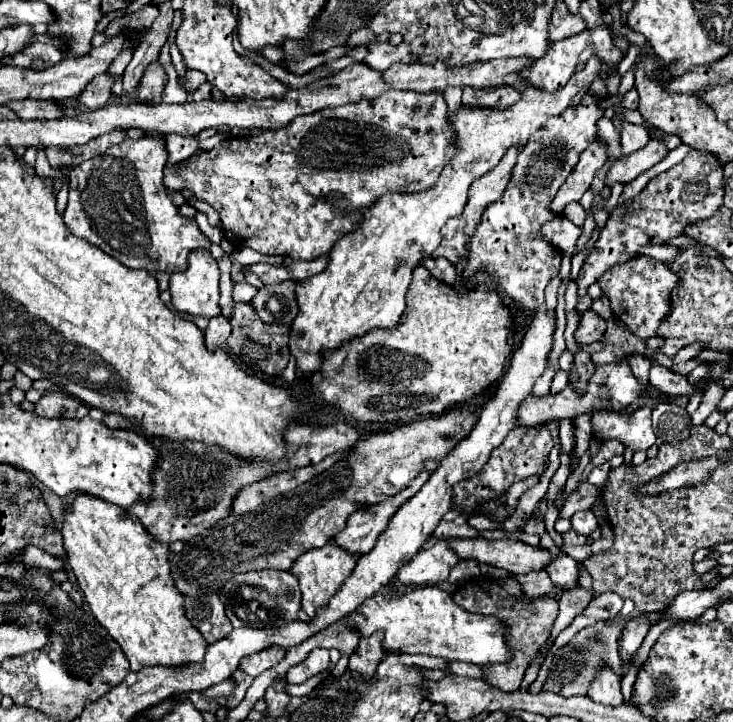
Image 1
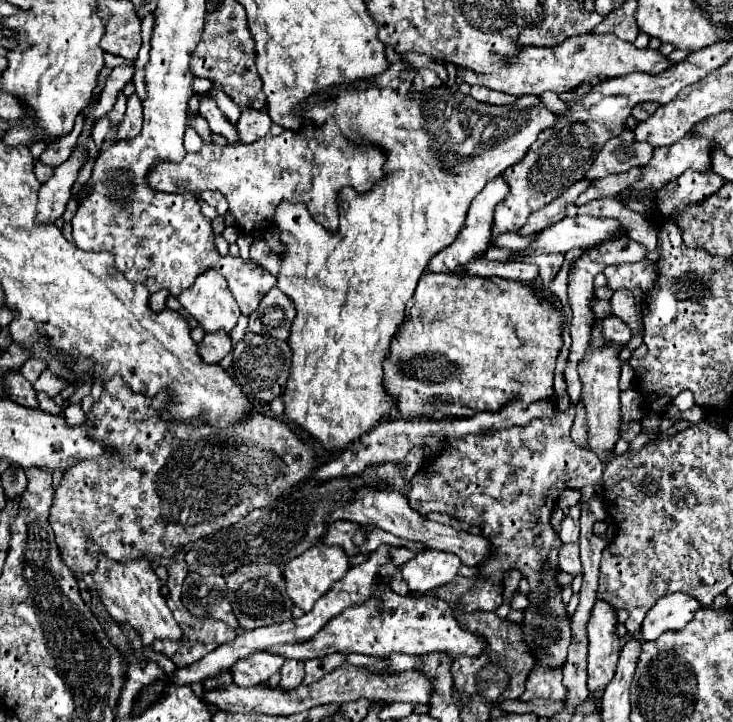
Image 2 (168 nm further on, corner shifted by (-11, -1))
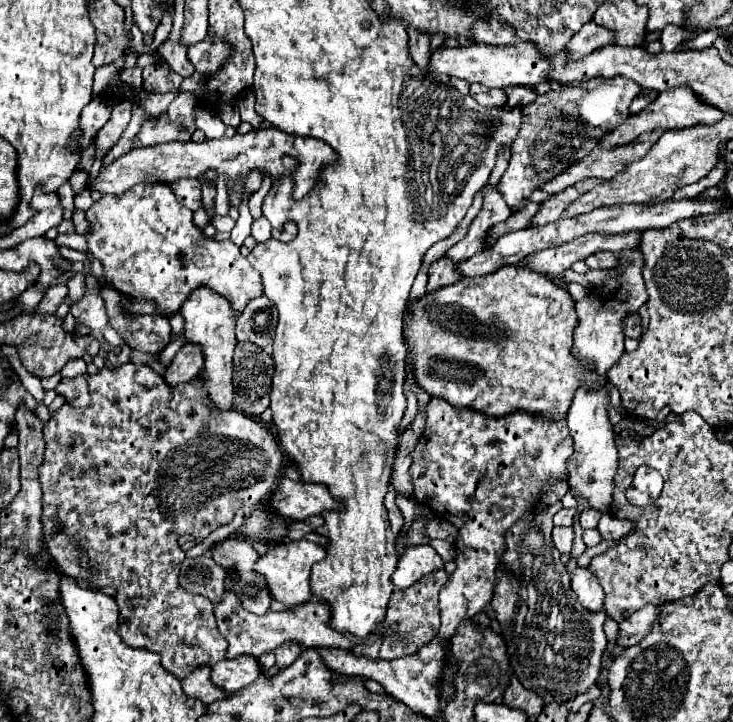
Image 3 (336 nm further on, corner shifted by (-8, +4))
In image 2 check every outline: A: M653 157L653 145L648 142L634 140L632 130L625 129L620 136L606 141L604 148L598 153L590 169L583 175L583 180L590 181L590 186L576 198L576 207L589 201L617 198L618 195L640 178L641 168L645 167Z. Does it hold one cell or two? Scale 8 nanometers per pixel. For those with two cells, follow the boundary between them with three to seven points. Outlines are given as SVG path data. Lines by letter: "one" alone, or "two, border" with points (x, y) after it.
A: two, border (640, 168), (638, 166), (631, 166), (623, 171), (608, 173), (590, 182)

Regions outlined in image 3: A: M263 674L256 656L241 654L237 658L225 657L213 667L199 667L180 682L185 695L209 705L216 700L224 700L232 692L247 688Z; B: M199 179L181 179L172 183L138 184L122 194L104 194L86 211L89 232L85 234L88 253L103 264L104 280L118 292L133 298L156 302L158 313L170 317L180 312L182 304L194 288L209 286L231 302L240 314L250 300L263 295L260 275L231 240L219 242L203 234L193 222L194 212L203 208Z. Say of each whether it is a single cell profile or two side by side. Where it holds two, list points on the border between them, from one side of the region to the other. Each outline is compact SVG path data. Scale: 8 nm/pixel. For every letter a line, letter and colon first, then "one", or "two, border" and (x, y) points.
A: two, border (211, 667), (211, 678), (229, 693)
B: two, border (168, 183), (167, 185), (174, 195), (193, 213)

